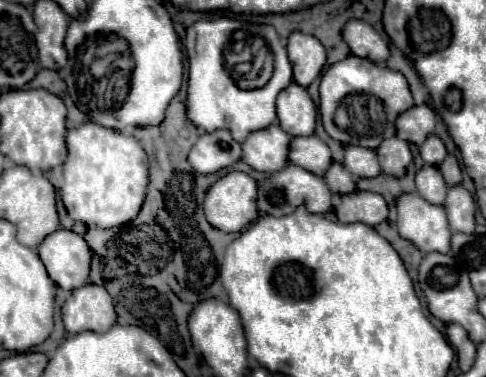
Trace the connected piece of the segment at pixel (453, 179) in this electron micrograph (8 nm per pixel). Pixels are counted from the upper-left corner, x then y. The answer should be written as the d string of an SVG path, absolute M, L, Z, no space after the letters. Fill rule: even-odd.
M449 154L449 156L443 160L443 164L439 166L439 170L441 170L447 186L457 186L457 184L461 184L461 168L459 168L459 162L457 162L455 156Z

